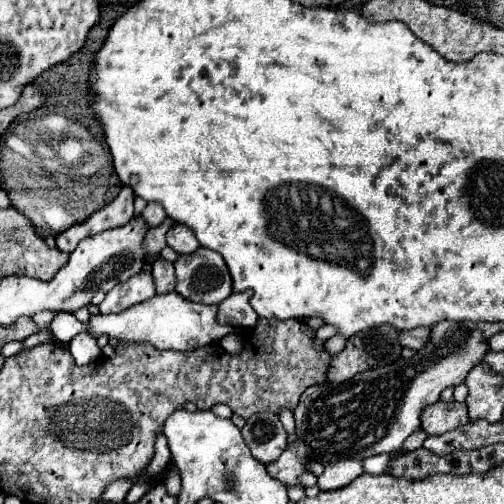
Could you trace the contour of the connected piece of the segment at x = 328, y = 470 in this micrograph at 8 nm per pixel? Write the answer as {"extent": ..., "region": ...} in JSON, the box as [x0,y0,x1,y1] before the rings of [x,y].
{"extent":[318,460,364,490],"region":[[[340,460],[340,462],[328,464],[324,468],[324,474],[318,478],[318,488],[320,490],[338,490],[338,488],[350,484],[362,472],[364,470],[362,470],[360,460]]]}

